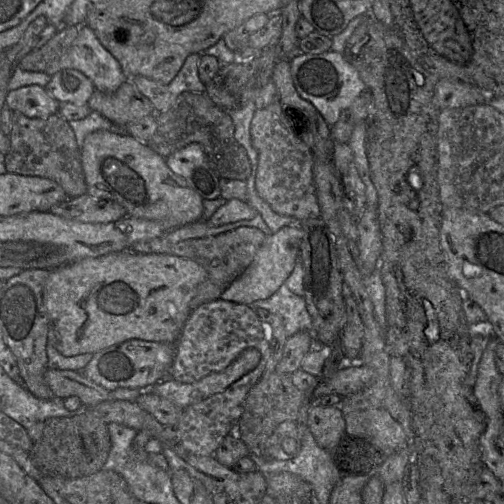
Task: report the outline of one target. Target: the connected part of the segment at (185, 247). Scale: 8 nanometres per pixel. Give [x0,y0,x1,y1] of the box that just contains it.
[130,226,265,311]

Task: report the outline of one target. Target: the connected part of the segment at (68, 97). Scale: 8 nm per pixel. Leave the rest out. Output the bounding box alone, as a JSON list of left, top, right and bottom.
[44,69,95,105]

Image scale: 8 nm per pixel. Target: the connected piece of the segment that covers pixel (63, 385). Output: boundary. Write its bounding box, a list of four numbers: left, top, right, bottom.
[44,369,111,408]

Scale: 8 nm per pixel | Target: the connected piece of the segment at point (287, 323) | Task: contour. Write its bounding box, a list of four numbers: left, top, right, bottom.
[251,284,313,338]

